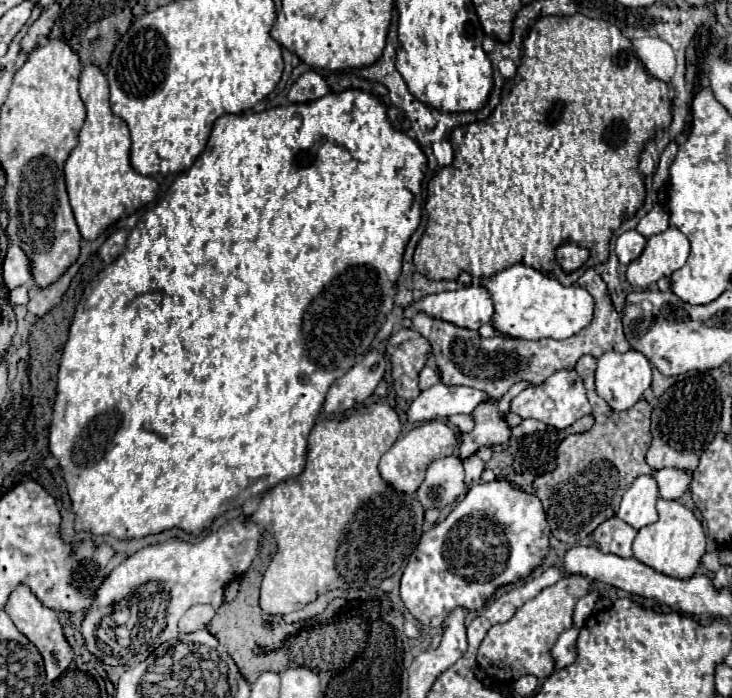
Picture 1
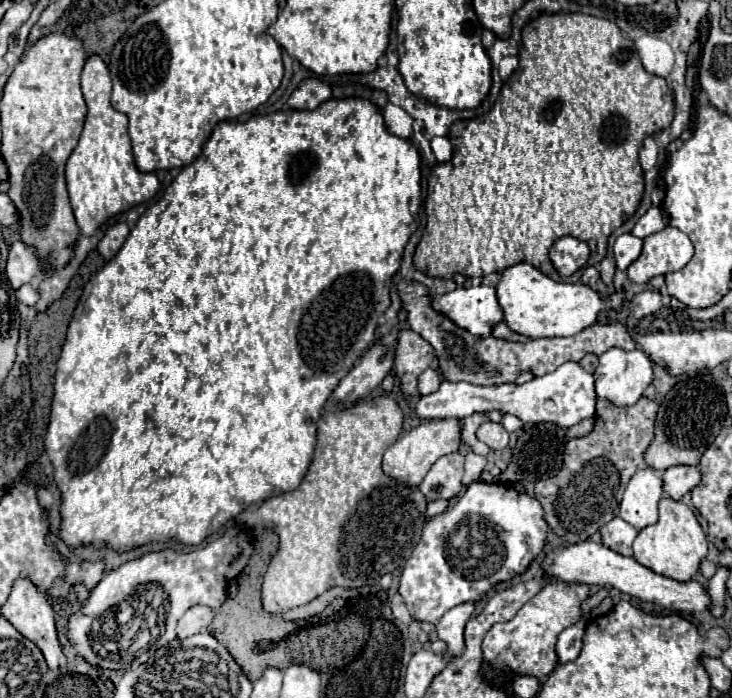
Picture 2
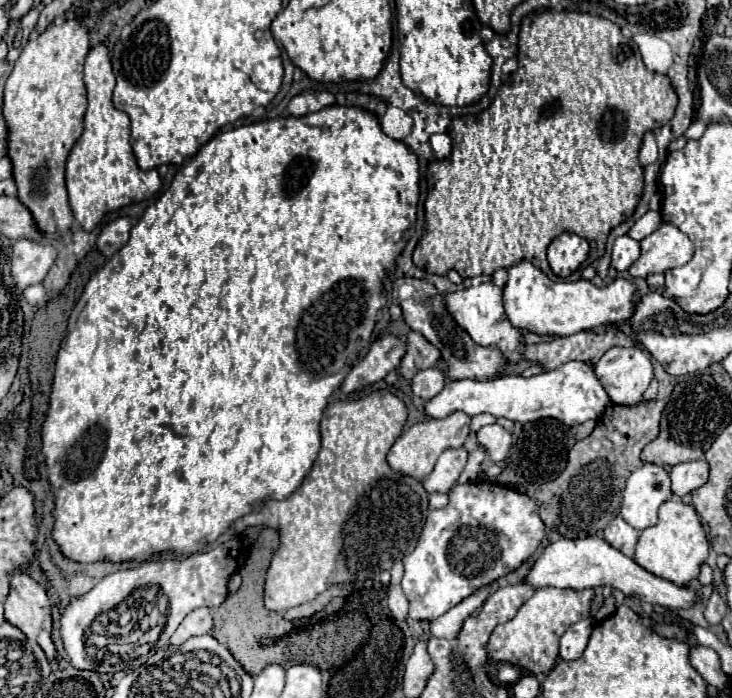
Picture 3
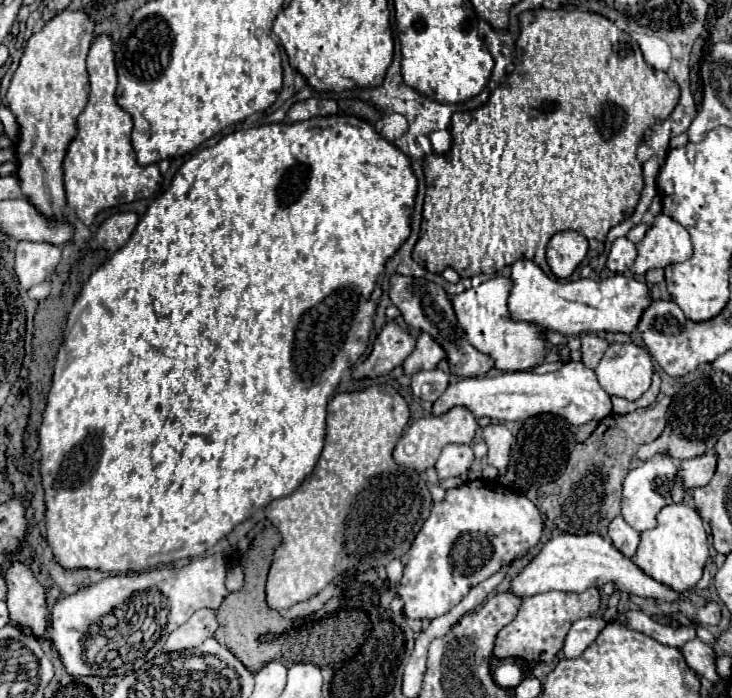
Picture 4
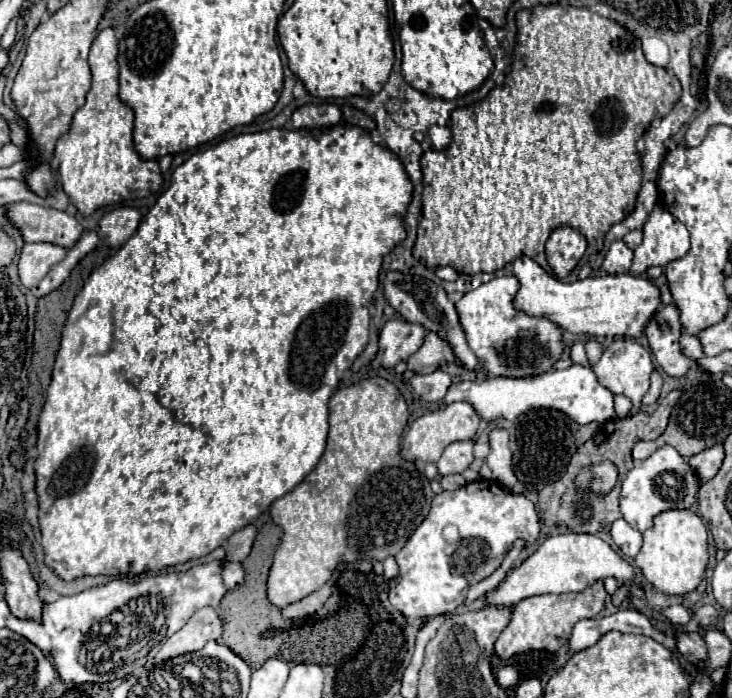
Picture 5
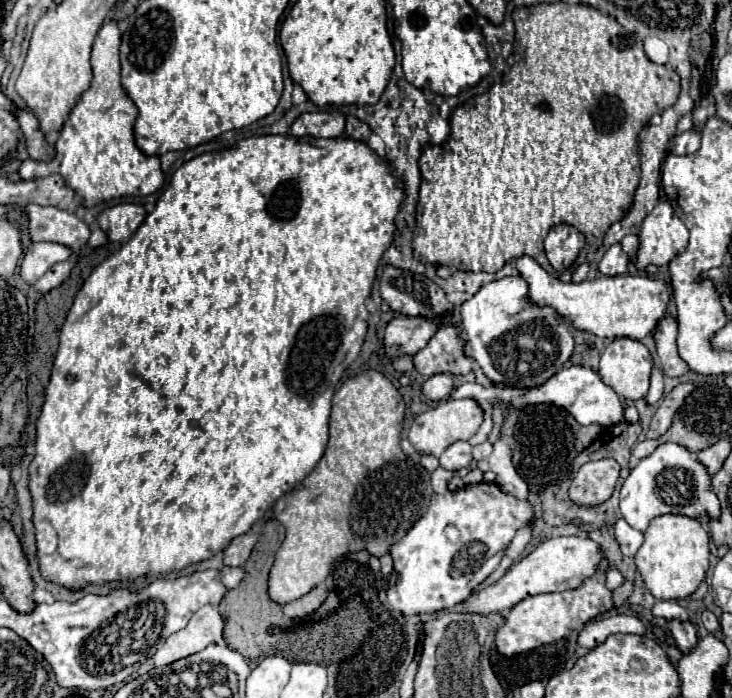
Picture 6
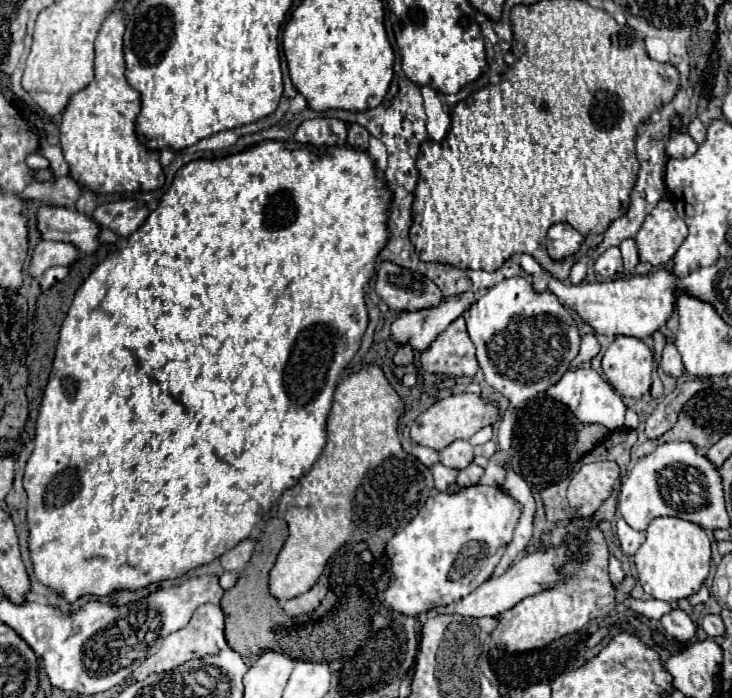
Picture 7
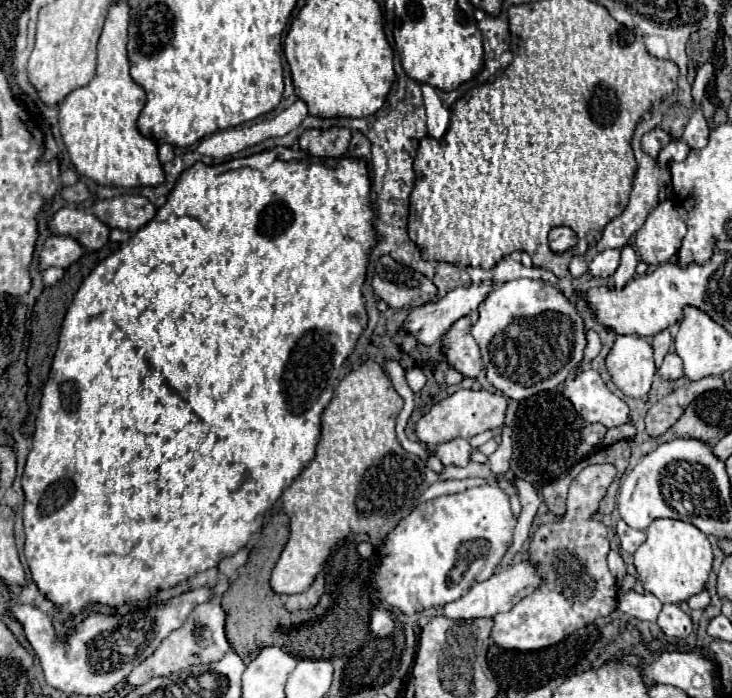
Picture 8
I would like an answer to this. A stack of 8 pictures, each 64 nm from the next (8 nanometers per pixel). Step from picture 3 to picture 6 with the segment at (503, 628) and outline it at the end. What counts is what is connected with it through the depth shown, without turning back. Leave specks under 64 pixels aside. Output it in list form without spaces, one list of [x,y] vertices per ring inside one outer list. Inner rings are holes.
[[[604,560],[602,568],[590,580],[586,580],[578,590],[568,590],[558,594],[538,594],[518,602],[510,610],[504,626],[496,634],[498,652],[502,656],[514,656],[550,642],[564,640],[572,632],[580,630],[586,622],[594,620],[598,614],[606,614],[612,608],[612,592],[606,588],[606,568],[608,562]]]

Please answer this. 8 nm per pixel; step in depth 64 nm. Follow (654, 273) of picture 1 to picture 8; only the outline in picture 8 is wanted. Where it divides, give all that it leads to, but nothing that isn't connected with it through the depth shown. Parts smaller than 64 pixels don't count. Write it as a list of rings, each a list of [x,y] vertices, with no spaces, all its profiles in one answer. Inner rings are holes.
[[[664,200],[648,214],[644,226],[636,232],[634,244],[646,264],[658,266],[676,256],[684,234],[686,224],[676,206],[670,200]]]

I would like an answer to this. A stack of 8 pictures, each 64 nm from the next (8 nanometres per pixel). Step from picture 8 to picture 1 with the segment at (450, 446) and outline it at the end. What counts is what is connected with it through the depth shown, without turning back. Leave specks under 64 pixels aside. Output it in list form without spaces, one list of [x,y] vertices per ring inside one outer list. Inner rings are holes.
[[[446,456],[430,464],[426,480],[418,488],[416,498],[420,500],[424,510],[428,508],[442,510],[464,492],[466,484],[464,484],[462,460],[458,456]]]

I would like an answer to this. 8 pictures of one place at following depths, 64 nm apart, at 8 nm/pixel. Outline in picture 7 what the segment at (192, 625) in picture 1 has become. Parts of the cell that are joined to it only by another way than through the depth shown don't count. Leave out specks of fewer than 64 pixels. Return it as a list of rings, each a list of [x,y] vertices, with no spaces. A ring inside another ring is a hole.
[[[204,604],[200,606],[192,620],[188,622],[186,628],[170,634],[164,638],[160,650],[146,658],[134,672],[132,672],[132,680],[144,680],[144,676],[152,674],[152,672],[170,672],[174,666],[186,662],[186,660],[192,660],[192,658],[202,658],[204,654],[212,654],[212,652],[218,652],[220,648],[226,648],[226,640],[224,640],[224,614],[220,610],[220,606],[216,604]]]

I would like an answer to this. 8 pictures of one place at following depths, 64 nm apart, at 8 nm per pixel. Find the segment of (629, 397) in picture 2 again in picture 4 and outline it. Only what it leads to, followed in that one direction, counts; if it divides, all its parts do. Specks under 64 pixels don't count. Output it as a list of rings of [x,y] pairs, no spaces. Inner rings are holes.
[[[632,342],[610,344],[596,366],[600,386],[610,396],[620,396],[626,400],[638,400],[650,388],[652,374],[654,366],[648,350]]]

